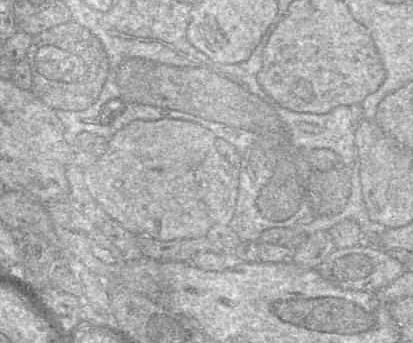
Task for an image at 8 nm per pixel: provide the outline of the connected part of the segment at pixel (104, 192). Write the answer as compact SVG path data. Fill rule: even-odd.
M170 117L157 120L135 120L110 137L106 151L98 157L94 164L84 169L85 184L93 200L103 209L108 218L114 219L123 228L136 236L148 236L160 241L205 237L213 225L213 222L209 218L207 210L199 197L199 191L195 180L195 171L210 149L215 145L216 138L216 135L211 130L189 120L174 119Z

